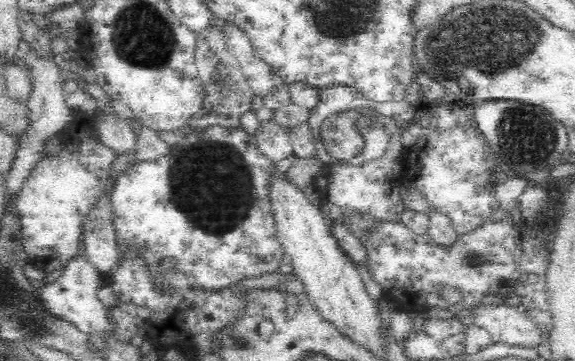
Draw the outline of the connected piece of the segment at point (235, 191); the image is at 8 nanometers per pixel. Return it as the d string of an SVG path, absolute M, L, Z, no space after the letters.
M212 126L204 129L185 130L178 133L171 139L168 151L160 157L135 160L128 165L112 182L112 189L110 191L110 205L112 205L112 223L115 229L115 245L117 245L117 258L115 265L110 272L100 274L100 287L112 288L114 280L114 273L120 267L120 263L124 261L126 253L138 254L143 259L146 265L145 270L151 275L154 284L159 282L158 262L162 257L172 257L176 260L178 268L185 273L187 279L190 281L192 288L200 288L206 291L218 291L225 287L236 285L238 283L246 283L251 277L259 277L263 273L273 273L278 271L278 267L285 260L283 249L280 240L277 236L276 226L273 219L272 206L270 203L270 194L268 194L268 185L271 185L270 179L278 175L276 169L276 162L270 161L264 157L257 148L254 136L249 135L243 128L230 128Z

